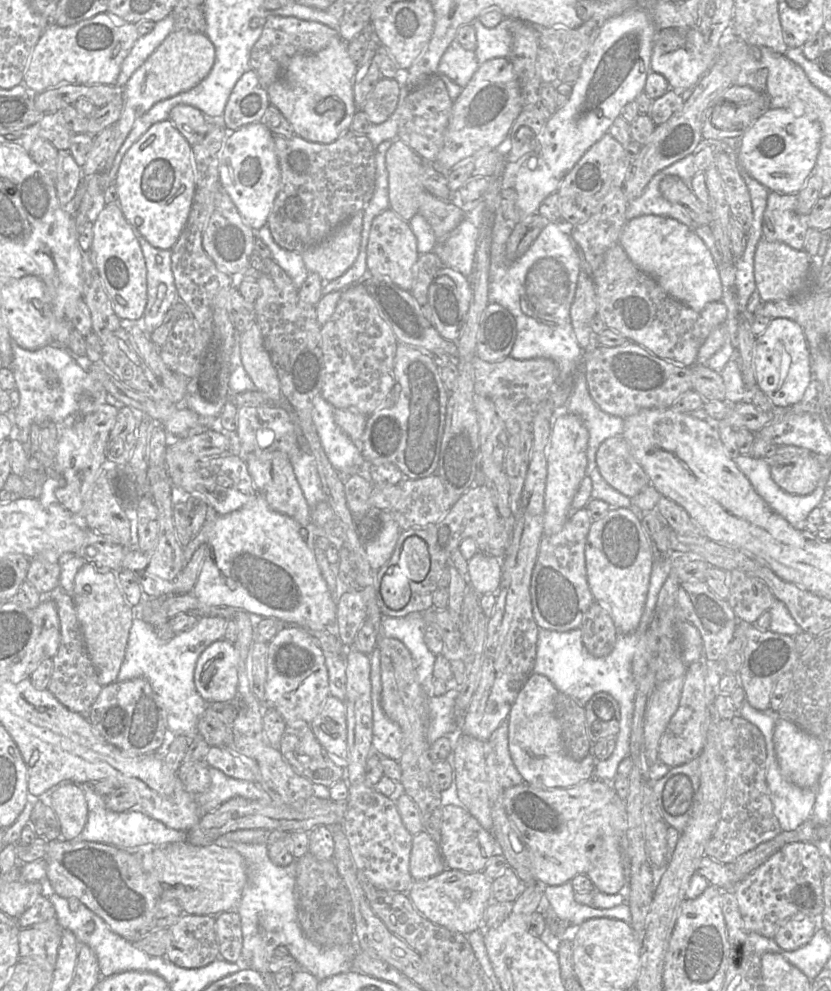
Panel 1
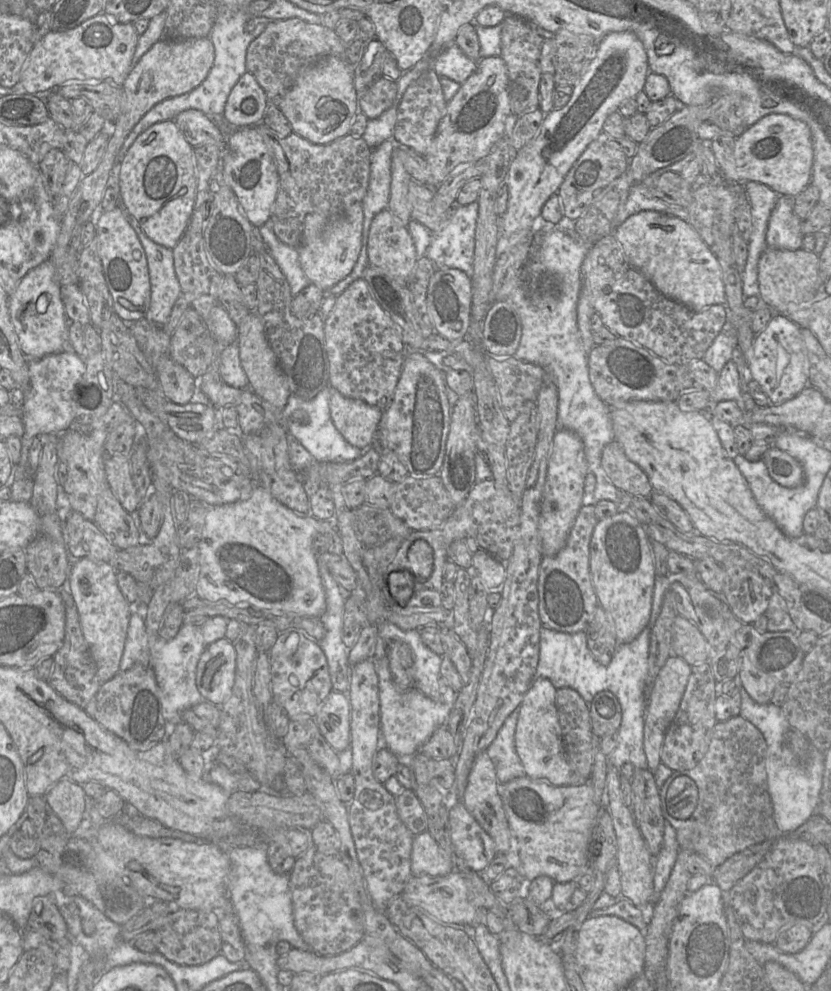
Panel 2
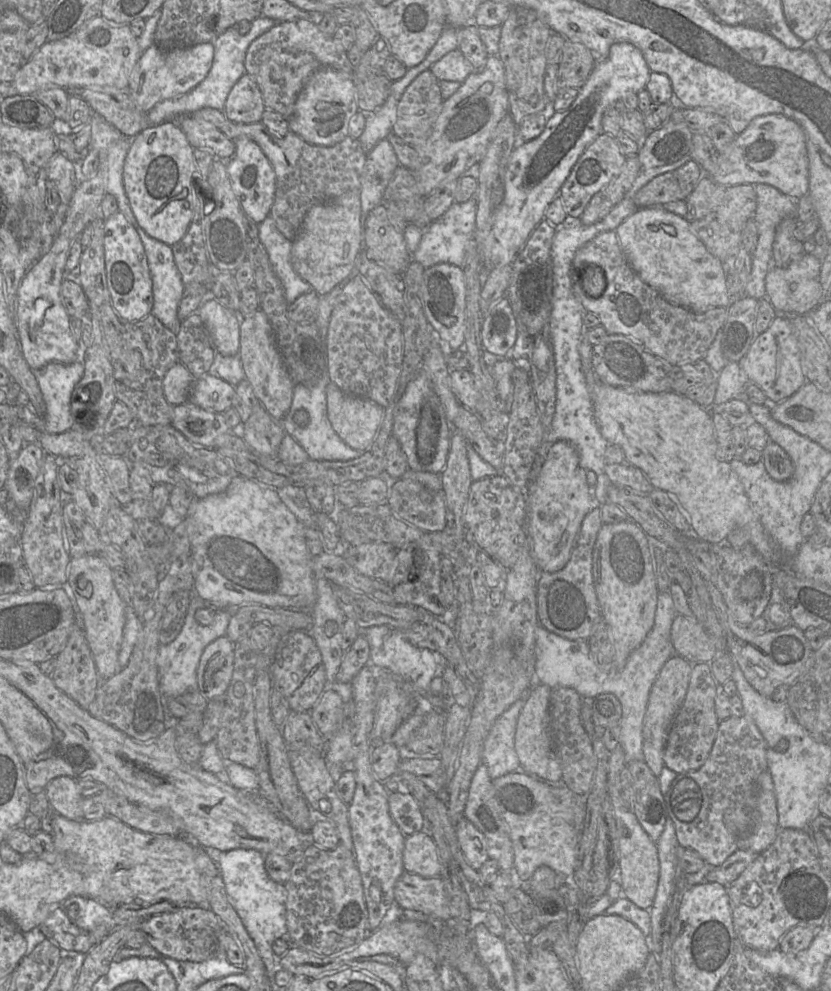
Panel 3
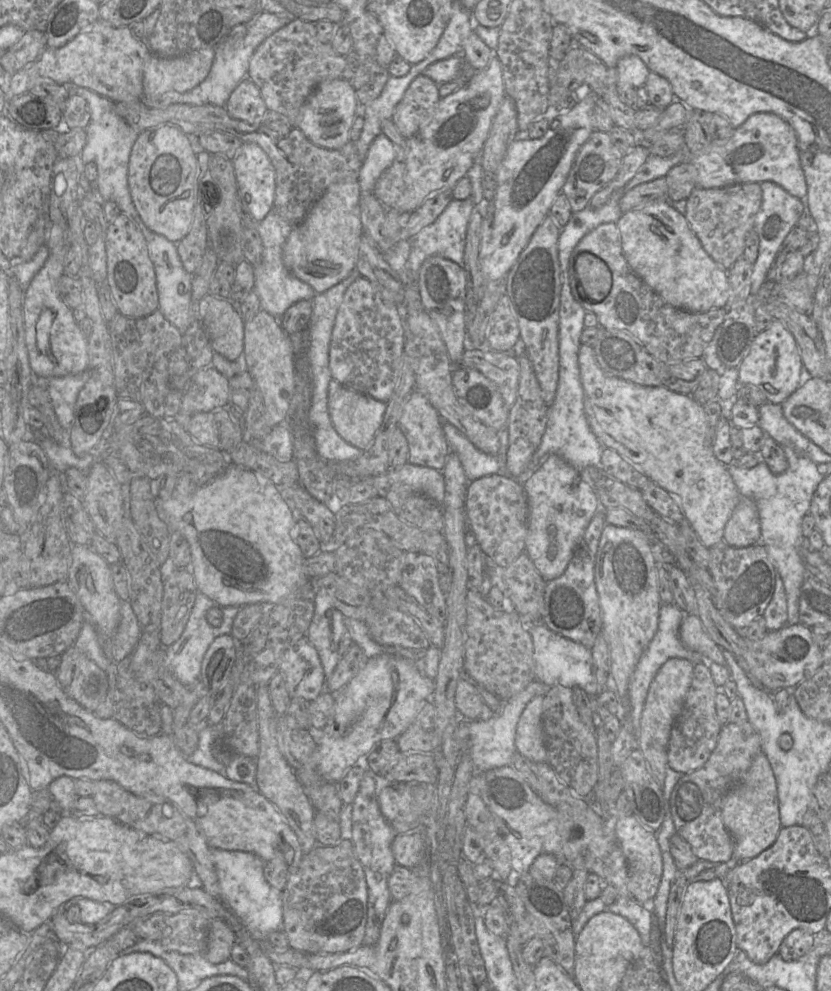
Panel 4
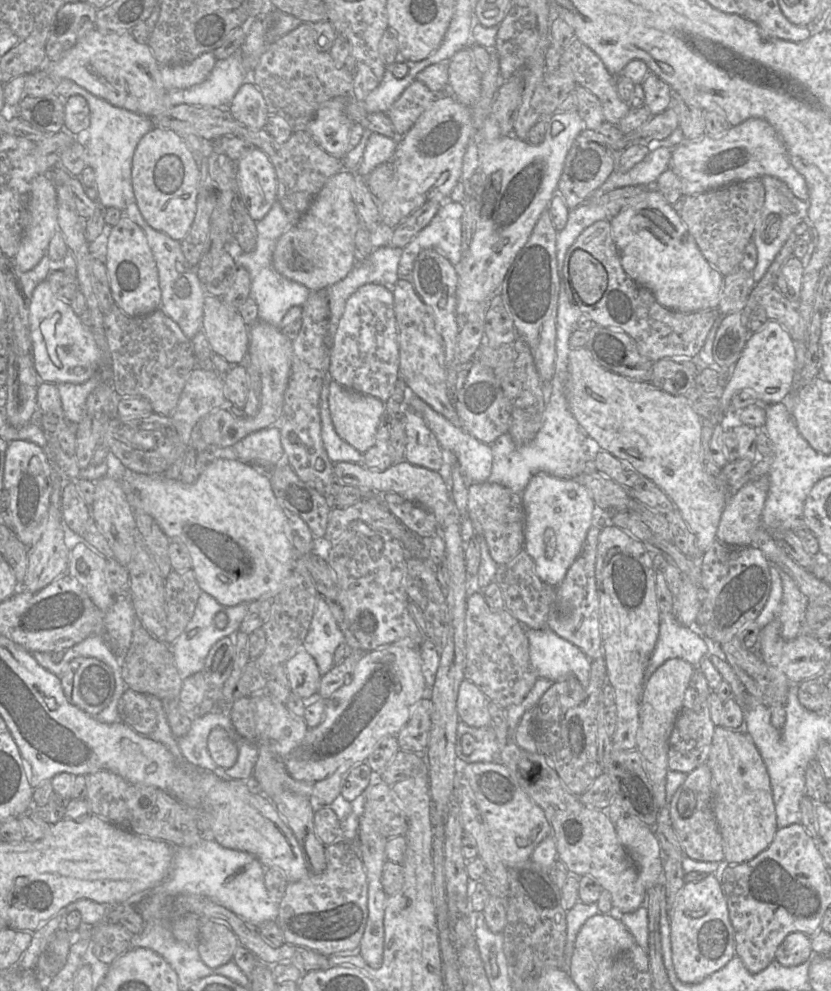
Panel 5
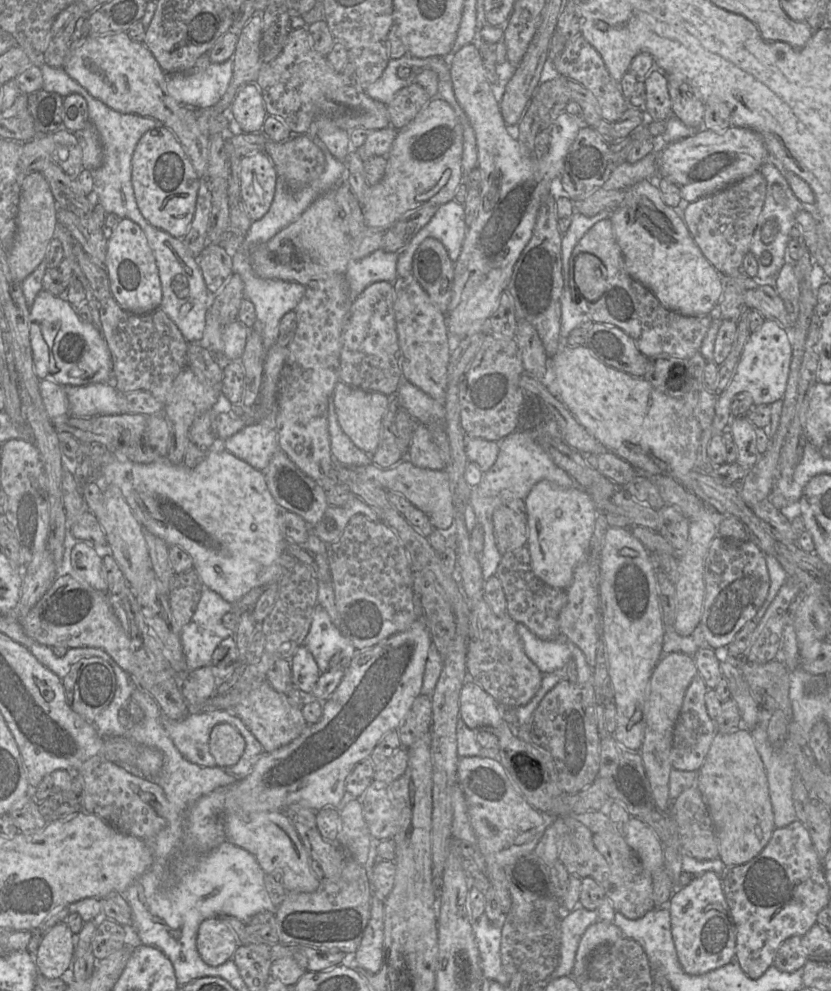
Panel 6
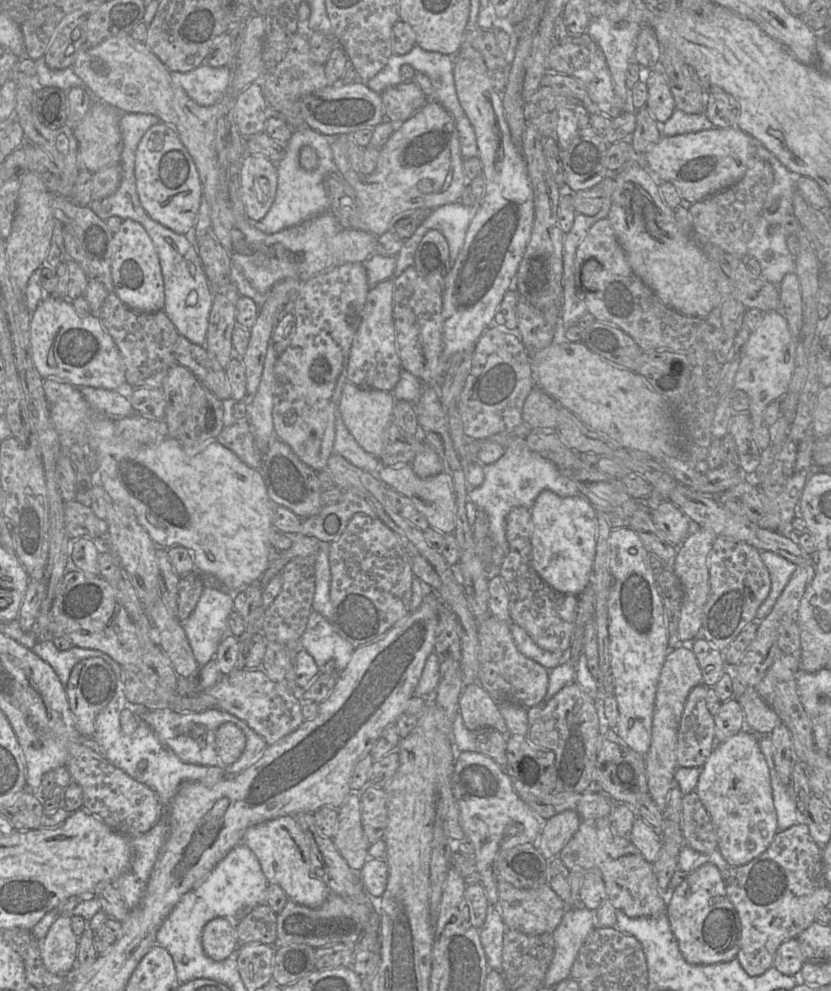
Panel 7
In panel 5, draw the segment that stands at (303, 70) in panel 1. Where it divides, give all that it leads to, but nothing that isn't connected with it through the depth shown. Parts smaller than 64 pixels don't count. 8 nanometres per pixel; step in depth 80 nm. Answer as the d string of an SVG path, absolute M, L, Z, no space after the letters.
M335 97L324 102L308 124L307 132L327 153L343 158L349 151L353 122L344 112L348 97Z

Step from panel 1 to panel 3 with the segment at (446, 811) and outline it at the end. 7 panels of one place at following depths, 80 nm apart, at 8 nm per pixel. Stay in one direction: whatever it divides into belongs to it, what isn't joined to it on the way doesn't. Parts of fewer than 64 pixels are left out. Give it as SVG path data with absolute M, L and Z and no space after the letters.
M464 816L455 825L455 831L466 861L478 871L489 858L485 836Z

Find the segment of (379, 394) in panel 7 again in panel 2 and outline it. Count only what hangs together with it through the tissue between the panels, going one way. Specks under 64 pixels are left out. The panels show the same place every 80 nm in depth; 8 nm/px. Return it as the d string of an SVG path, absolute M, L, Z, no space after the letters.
M334 388L330 391L329 407L335 427L351 445L366 450L376 440L383 409L345 397Z

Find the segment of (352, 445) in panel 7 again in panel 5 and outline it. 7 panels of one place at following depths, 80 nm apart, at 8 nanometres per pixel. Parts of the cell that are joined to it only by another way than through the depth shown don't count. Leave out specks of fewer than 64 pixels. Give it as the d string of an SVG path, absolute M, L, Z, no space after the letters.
M327 381L320 394L321 437L324 448L332 463L351 462L362 463L363 454L337 434L329 409L329 381Z

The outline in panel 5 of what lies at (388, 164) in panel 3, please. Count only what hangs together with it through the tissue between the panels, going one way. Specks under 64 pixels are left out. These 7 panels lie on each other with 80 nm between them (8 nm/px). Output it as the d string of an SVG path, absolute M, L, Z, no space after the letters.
M372 133L368 139L362 160L355 171L366 177L381 163L391 161L397 148L398 140Z

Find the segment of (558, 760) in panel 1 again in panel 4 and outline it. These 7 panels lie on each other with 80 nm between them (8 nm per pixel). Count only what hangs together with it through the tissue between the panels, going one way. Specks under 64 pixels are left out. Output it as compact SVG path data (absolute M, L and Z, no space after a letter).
M544 695L533 697L523 710L516 730L516 750L533 762L547 762L547 749L542 731Z

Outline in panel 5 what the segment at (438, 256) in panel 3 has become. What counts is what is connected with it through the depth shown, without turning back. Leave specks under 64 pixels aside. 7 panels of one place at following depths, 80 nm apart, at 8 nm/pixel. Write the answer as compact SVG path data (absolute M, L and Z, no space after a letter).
M445 200L431 222L403 248L399 278L409 278L418 254L432 248L444 255L454 266L462 258L462 215L464 204Z

